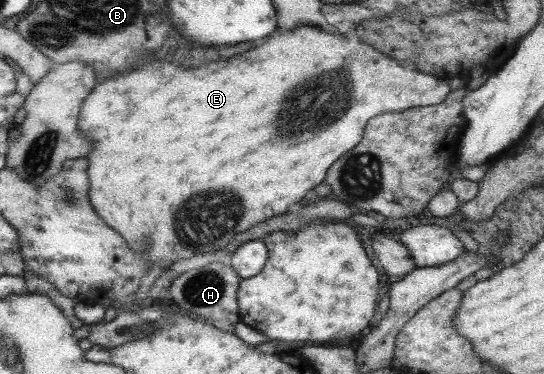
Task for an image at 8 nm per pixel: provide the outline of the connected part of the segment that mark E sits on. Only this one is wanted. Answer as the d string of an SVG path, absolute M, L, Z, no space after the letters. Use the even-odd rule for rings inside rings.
M299 25L297 29L291 29L291 31L275 31L263 45L259 45L255 49L249 49L249 51L239 53L229 59L209 61L209 63L203 63L203 65L199 65L195 69L187 69L187 71L177 65L169 65L167 61L159 61L159 58L155 61L153 54L145 55L142 61L143 63L135 66L133 70L127 70L93 88L81 104L76 124L77 130L89 140L89 153L85 155L87 159L85 173L89 177L87 180L89 180L90 187L87 198L90 198L89 204L91 204L93 212L109 228L121 235L127 242L129 250L133 250L137 254L145 254L149 267L153 267L161 260L166 267L169 267L175 259L191 263L193 257L198 254L215 253L225 247L236 233L241 233L269 217L282 215L285 205L291 205L291 203L297 203L299 199L303 199L305 191L313 189L317 183L323 181L329 165L337 157L341 157L345 151L349 151L351 147L355 147L359 143L365 123L371 117L412 107L437 105L447 98L447 94L451 90L447 81L403 67L398 60L375 50L373 44L361 42L357 31L353 29L349 30L347 35L342 36L331 29L325 31L321 31L321 28L313 29L313 25Z

